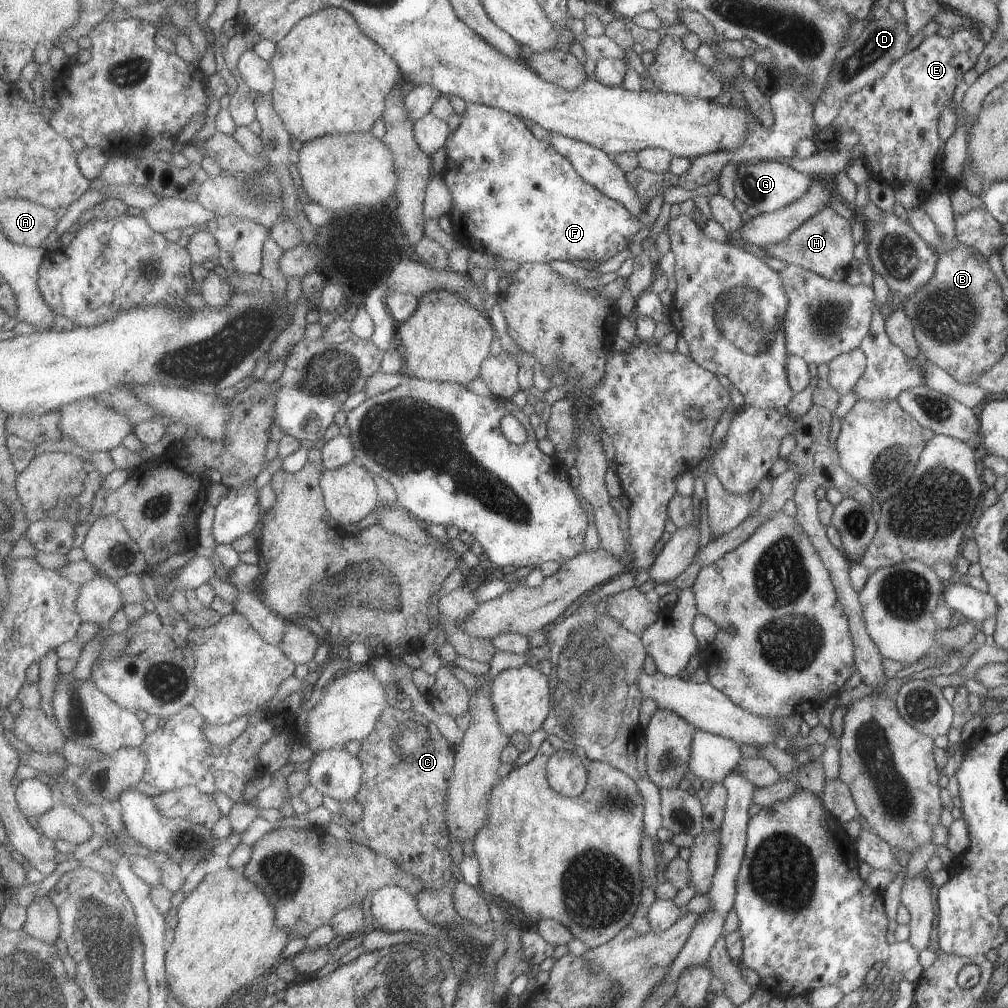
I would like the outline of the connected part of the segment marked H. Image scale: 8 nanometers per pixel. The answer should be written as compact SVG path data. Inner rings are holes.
M829 207L814 214L811 218L801 222L795 230L787 234L785 240L777 244L765 246L766 254L781 260L787 265L795 265L815 274L824 276L826 279L841 282L850 270L849 262L853 258L853 236L851 236L851 223L839 216Z

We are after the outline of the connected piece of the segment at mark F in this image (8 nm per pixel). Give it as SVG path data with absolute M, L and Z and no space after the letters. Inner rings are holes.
M468 102L467 110L461 116L459 127L449 135L445 146L445 155L446 165L441 173L443 178L445 178L445 182L447 182L447 186L449 186L451 196L453 196L451 212L454 224L453 235L463 242L463 245L468 245L479 253L485 252L497 260L511 260L511 262L516 262L517 265L525 264L525 262L548 263L554 260L569 262L573 260L586 260L603 264L603 262L606 262L607 259L621 252L621 250L628 248L631 238L643 227L637 218L631 215L619 202L611 200L600 189L593 188L593 185L585 181L568 157L563 156L549 140L539 140L531 132L531 128L521 120L521 117L514 115L512 112L489 105Z

